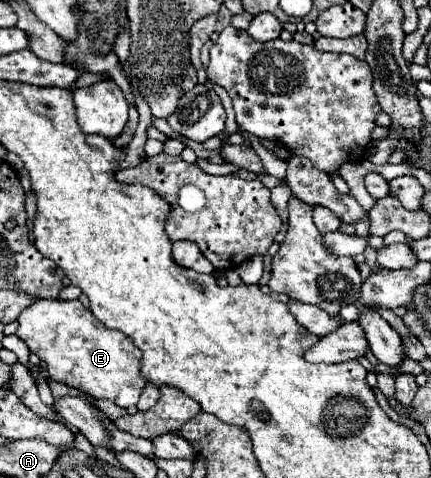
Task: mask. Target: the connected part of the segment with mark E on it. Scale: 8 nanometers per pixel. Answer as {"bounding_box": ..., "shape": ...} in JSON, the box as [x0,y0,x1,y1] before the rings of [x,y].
{"bounding_box":[17,299,147,409],"shape":[[[39,299],[21,311],[17,323],[17,337],[41,359],[51,381],[75,387],[99,399],[109,399],[125,409],[137,405],[147,383],[141,375],[141,351],[127,335],[99,323],[81,301]]]}

